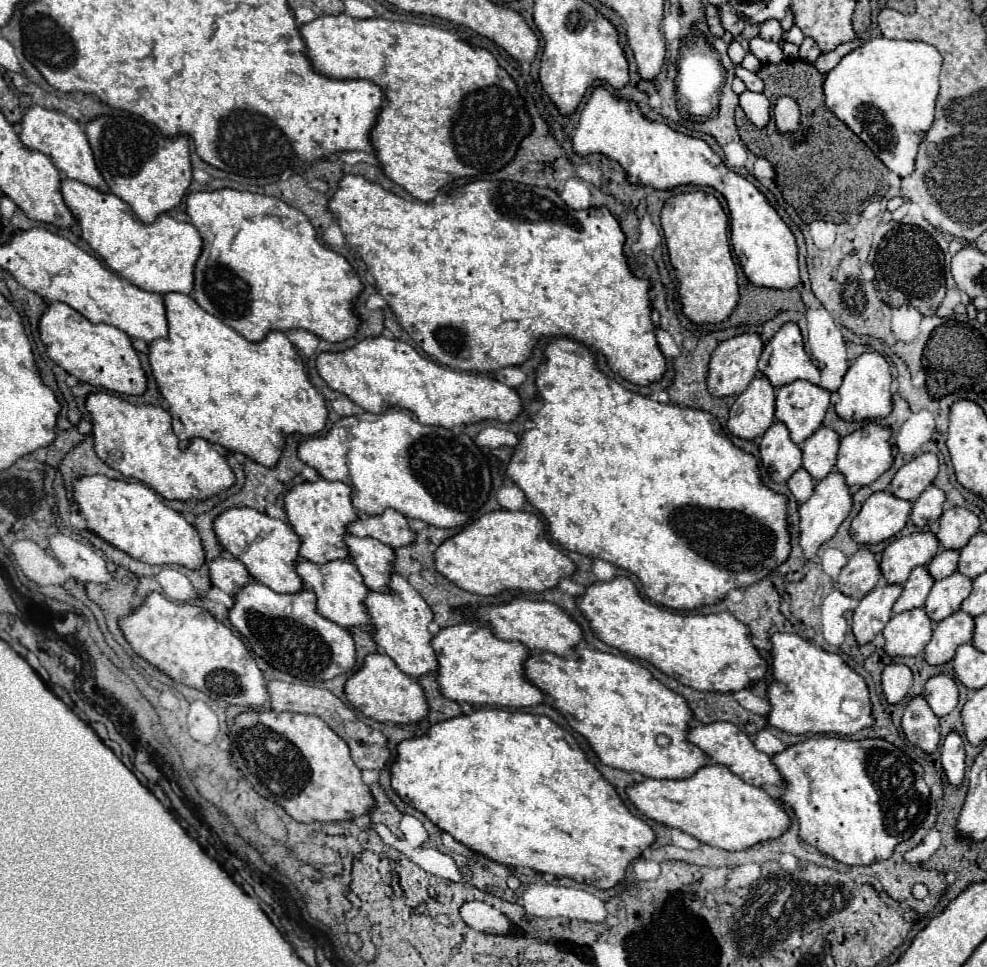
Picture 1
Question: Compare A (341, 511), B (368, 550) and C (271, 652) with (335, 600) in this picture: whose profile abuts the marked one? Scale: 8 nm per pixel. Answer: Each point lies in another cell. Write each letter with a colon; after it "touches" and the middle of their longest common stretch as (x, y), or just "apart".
A: touches (322, 563)
B: touches (359, 573)
C: touches (320, 613)

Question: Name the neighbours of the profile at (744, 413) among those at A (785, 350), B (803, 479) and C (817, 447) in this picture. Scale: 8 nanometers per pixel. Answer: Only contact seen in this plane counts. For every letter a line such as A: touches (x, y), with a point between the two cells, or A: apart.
A: touches (769, 381)
B: apart
C: apart

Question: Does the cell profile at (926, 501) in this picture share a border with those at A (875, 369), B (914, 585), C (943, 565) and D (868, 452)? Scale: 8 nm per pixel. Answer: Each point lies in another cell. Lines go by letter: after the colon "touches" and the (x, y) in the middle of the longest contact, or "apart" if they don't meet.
A: apart
B: apart
C: apart
D: apart

